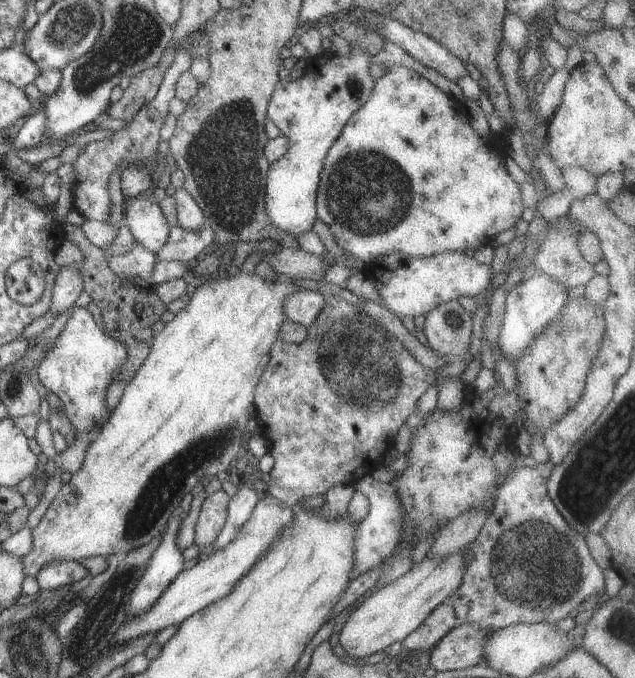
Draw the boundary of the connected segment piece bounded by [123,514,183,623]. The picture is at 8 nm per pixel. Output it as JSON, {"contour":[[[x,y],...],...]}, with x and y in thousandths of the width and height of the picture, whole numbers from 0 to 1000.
{"contour":[[[276,758],[263,771],[255,799],[239,816],[216,866],[208,872],[194,919],[233,900],[287,841],[287,813],[276,798],[285,767]]]}

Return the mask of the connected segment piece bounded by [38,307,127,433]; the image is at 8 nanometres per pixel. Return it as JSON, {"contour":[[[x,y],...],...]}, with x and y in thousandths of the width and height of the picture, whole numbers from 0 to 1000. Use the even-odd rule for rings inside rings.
{"contour":[[[120,453],[85,510],[63,532],[61,563],[98,590],[99,605],[117,634],[140,639],[175,615],[167,577],[178,563],[178,552],[197,535],[198,525],[194,506],[161,490],[135,453]]]}

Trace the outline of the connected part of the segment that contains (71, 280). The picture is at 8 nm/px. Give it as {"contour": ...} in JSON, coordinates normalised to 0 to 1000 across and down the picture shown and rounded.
{"contour":[[[124,392],[96,394],[87,410],[77,459],[98,463],[107,453],[117,451],[129,428],[132,428],[132,417]]]}

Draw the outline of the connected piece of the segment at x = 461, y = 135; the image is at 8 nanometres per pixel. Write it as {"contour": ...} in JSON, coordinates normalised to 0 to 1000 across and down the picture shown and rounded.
{"contour":[[[627,96],[613,97],[608,111],[591,118],[583,145],[550,174],[539,198],[517,220],[499,280],[499,322],[521,336],[524,354],[539,369],[569,381],[581,394],[614,373],[633,372],[647,379],[682,379],[701,372],[743,373],[759,361],[772,360],[783,345],[809,333],[819,324],[822,299],[819,271],[800,257],[797,248],[798,211],[770,198],[754,204],[739,181],[739,168],[729,150],[704,140],[680,121],[654,105]]]}

